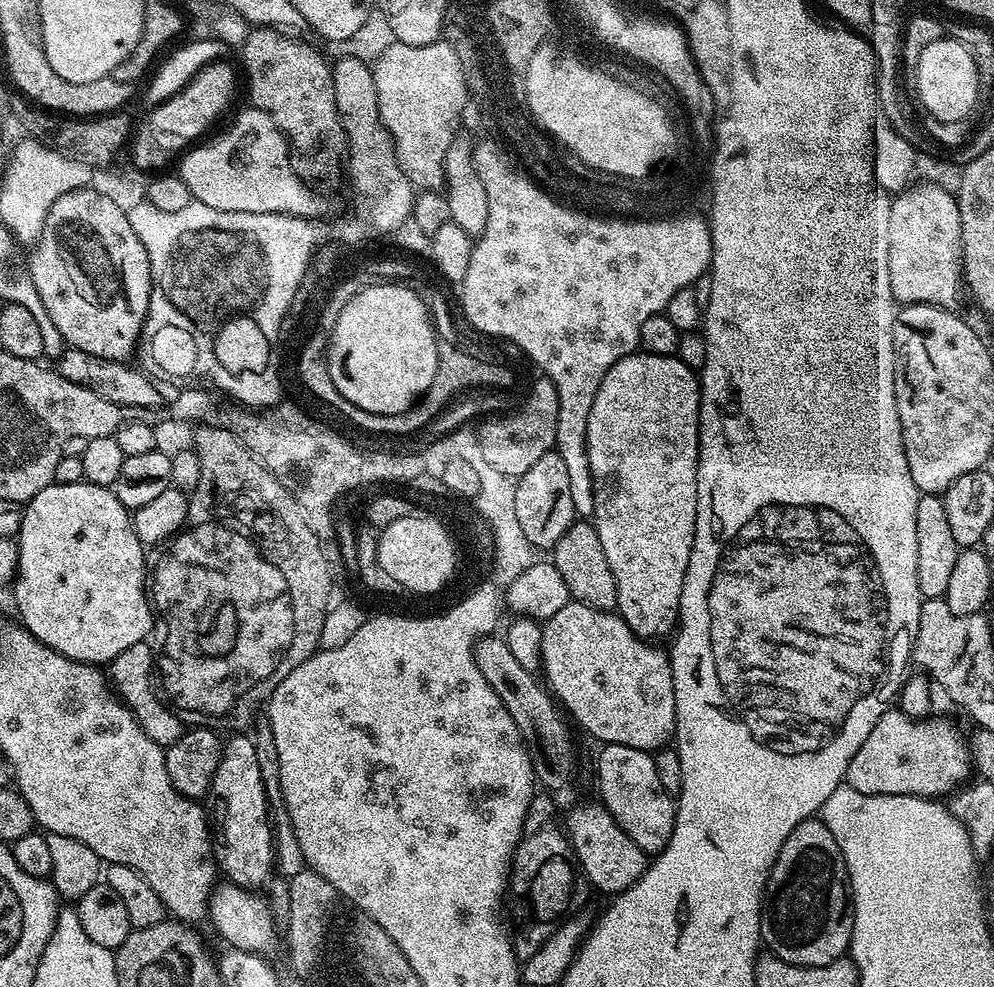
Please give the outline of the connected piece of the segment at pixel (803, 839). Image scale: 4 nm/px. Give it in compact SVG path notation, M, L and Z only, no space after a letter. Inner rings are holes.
M813 818L802 821L794 830L794 834L790 834L790 838L786 838L786 846L782 846L782 850L772 867L772 873L768 879L768 891L764 893L764 911L762 913L760 935L771 955L782 958L791 964L806 966L807 968L826 966L830 962L841 959L849 951L852 943L852 890L848 882L848 871L846 870L846 862L842 858L842 850L838 846L834 834L830 834L830 830L825 826L823 819Z

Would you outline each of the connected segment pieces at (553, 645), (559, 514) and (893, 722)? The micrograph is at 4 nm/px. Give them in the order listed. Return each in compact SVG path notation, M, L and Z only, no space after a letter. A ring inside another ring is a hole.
M570 602L543 625L543 679L555 699L581 724L594 739L604 744L630 746L643 752L659 750L673 739L676 730L676 699L669 653L655 648L655 643L635 636L632 627L615 611L592 608L588 604Z
M555 450L542 454L526 474L518 477L516 484L515 513L521 531L537 549L555 548L558 538L562 538L577 519L574 498L570 498L570 474L566 471L566 462L562 462L560 453Z
M899 710L884 712L850 762L847 787L867 796L944 798L967 785L974 761L965 733L963 736L959 726L948 720L932 719L914 720Z

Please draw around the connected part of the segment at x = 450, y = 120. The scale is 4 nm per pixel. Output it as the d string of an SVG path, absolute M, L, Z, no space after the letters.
M448 42L390 44L372 64L382 122L392 135L396 157L413 189L443 189L446 150L450 150L461 131L460 115L469 103L463 63Z

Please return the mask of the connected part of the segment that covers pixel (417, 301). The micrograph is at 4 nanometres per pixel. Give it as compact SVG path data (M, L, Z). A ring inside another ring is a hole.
M415 287L408 290L395 288L363 293L364 296L350 298L337 320L336 328L332 331L331 343L328 346L330 378L338 394L342 394L342 398L346 398L354 406L374 414L393 416L405 412L432 385L438 362L438 333L432 329L434 320L421 293Z

